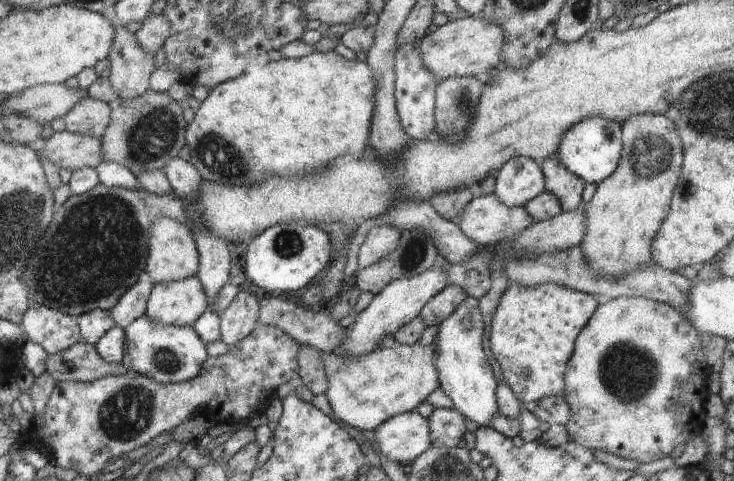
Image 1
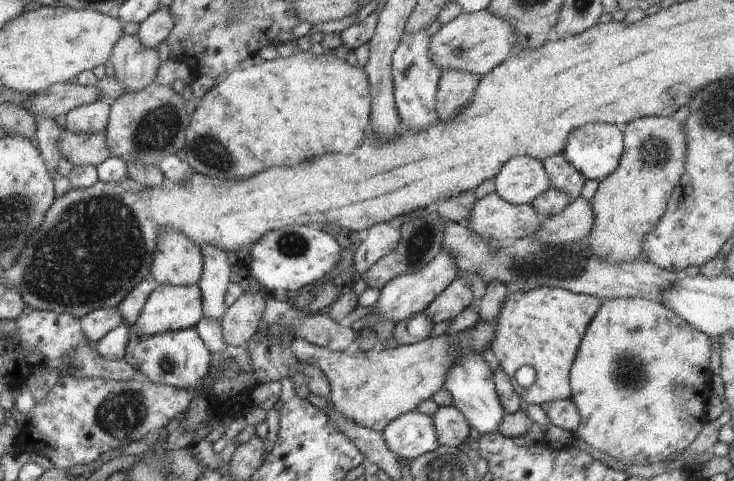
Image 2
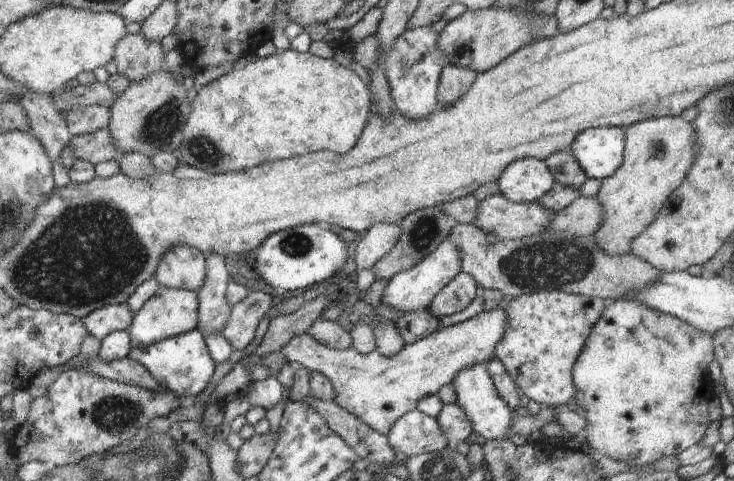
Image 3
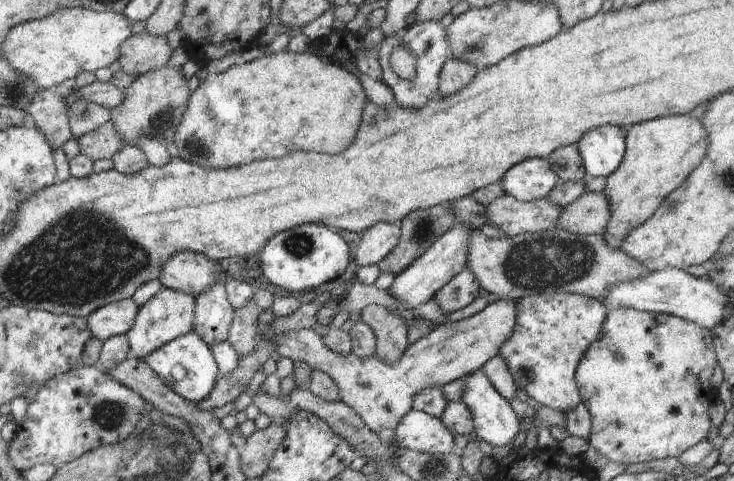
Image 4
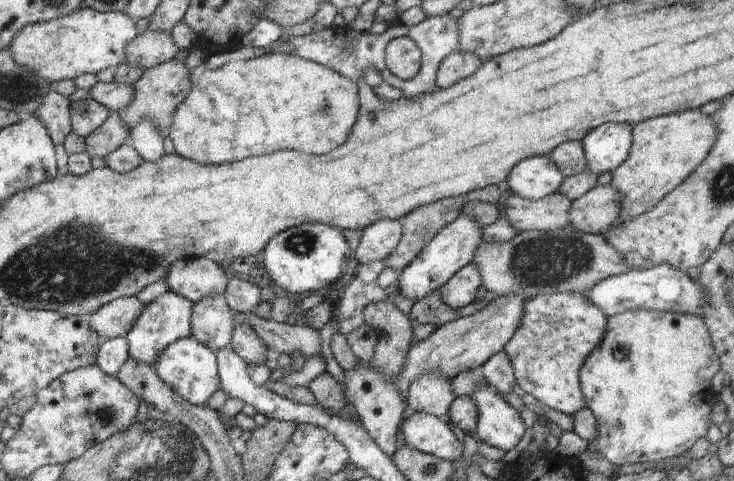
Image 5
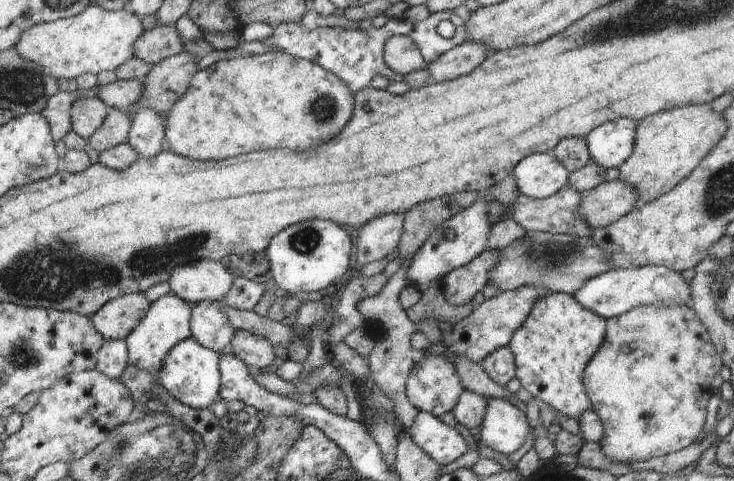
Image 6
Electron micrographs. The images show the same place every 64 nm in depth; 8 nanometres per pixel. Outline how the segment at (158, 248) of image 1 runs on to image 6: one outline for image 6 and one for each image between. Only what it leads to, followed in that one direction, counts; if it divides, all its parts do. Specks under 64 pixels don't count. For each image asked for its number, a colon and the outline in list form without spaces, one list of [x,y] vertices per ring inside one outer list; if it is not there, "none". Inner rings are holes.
2: [[[165,230],[155,242],[149,274],[159,286],[197,286],[203,274],[199,246],[177,230]]]
3: [[[171,246],[159,258],[155,280],[161,288],[197,292],[205,280],[205,256],[191,246]]]
4: [[[179,252],[167,258],[157,280],[163,284],[163,288],[185,292],[191,298],[197,298],[203,290],[223,280],[223,274],[219,266],[203,254]]]
5: [[[183,258],[171,262],[163,282],[169,292],[175,292],[195,304],[207,296],[223,294],[229,278],[225,270],[209,258]]]
6: [[[197,260],[197,262],[189,262],[185,266],[179,266],[171,272],[167,284],[171,286],[171,294],[179,296],[181,300],[185,300],[187,304],[195,306],[199,302],[221,302],[223,296],[229,292],[231,284],[233,284],[233,276],[231,272],[225,268],[223,262],[213,262],[213,260]]]

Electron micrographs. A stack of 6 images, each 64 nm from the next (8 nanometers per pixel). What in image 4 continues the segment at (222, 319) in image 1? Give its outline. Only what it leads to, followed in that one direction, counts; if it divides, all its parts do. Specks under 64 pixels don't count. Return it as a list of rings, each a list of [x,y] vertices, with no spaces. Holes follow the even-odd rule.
[[[255,290],[249,304],[241,306],[241,310],[233,310],[233,322],[227,332],[227,342],[231,348],[241,356],[253,352],[253,346],[261,340],[257,328],[257,316],[265,308],[271,308],[271,294],[269,290]]]

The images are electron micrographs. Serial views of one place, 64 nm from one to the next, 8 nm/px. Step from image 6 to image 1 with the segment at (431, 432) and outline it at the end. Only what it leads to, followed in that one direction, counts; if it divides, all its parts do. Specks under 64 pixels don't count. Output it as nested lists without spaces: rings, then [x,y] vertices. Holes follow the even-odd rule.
[[[415,410],[399,414],[373,430],[373,442],[375,450],[389,462],[411,464],[431,448],[429,420]]]

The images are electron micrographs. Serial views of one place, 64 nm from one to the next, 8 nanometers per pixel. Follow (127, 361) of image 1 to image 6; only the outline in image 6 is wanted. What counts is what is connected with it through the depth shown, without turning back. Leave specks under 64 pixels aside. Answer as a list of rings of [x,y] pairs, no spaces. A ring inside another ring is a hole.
[[[185,338],[177,342],[167,356],[163,358],[163,366],[157,370],[159,386],[165,388],[175,400],[191,406],[193,410],[207,410],[211,402],[219,400],[219,354],[195,342],[195,338]]]

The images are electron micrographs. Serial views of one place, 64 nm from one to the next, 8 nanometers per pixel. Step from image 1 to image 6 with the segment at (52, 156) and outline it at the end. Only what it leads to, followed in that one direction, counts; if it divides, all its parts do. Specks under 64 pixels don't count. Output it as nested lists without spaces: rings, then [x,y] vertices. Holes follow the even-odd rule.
[[[109,110],[103,124],[99,126],[99,130],[87,140],[87,144],[103,154],[105,150],[111,150],[119,144],[125,144],[127,138],[129,138],[129,128],[131,128],[131,118],[127,116],[127,110],[121,112],[121,110]]]

